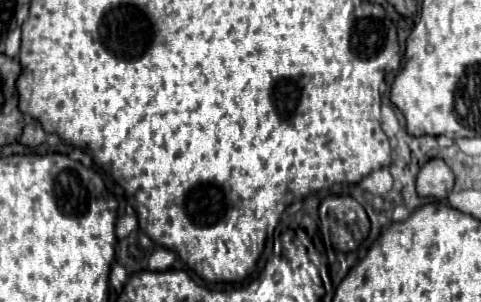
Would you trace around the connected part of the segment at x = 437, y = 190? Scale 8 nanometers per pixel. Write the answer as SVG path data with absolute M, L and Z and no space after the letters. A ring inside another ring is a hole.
M430 159L418 173L416 191L420 197L444 199L454 187L454 175L442 159Z

